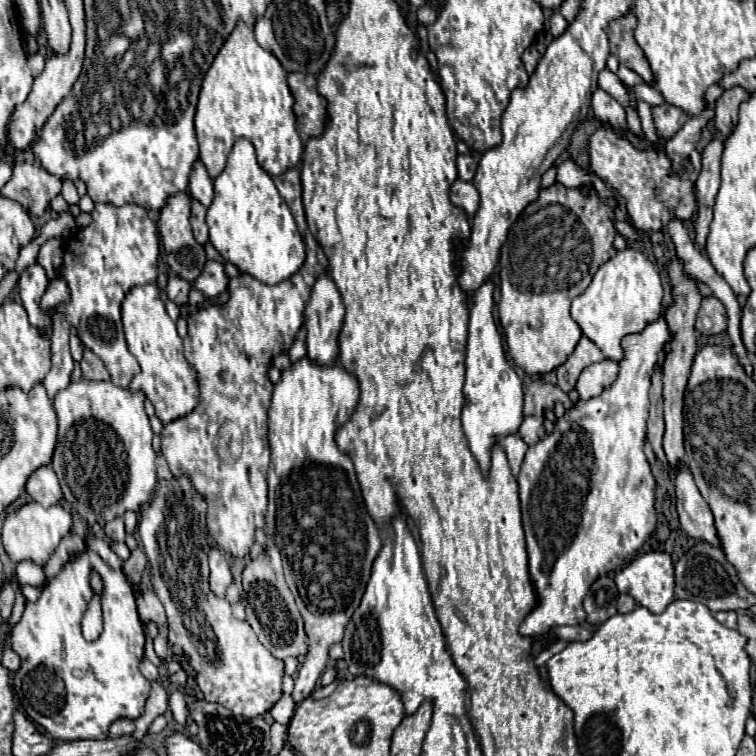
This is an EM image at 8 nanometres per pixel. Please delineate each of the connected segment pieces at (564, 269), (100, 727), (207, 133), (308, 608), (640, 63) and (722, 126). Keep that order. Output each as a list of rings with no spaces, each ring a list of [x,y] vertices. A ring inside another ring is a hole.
[[[560,182],[542,188],[540,196],[524,208],[510,228],[508,240],[500,252],[502,298],[498,302],[498,318],[508,344],[508,354],[526,374],[534,376],[552,372],[574,352],[578,340],[582,338],[582,330],[570,316],[570,302],[588,288],[596,270],[616,254],[616,248],[612,246],[614,236],[614,208],[600,198],[596,188],[590,186],[582,192],[582,188],[566,188]]]
[[[86,550],[64,564],[62,572],[44,586],[36,602],[26,604],[20,622],[12,630],[12,648],[22,658],[20,670],[14,674],[14,690],[20,698],[24,714],[40,724],[54,740],[102,740],[108,736],[108,728],[118,718],[138,718],[144,710],[144,702],[150,694],[150,682],[140,674],[138,666],[144,658],[144,630],[136,612],[136,600],[132,586],[122,570],[110,568],[96,552]],[[98,570],[104,580],[102,592],[102,618],[104,630],[98,640],[86,642],[80,632],[80,620],[88,608],[92,596],[88,574]]]
[[[240,20],[204,76],[194,116],[200,160],[206,164],[210,176],[216,178],[224,170],[226,158],[238,138],[248,138],[254,144],[258,164],[270,176],[296,168],[304,148],[296,132],[292,106],[294,98],[288,90],[282,64],[256,42],[252,28]]]
[[[302,358],[292,364],[290,370],[282,372],[282,380],[274,384],[270,408],[268,408],[268,426],[270,426],[270,448],[272,462],[268,476],[284,476],[278,482],[270,482],[270,488],[276,490],[276,534],[274,540],[282,552],[286,582],[292,592],[298,594],[300,614],[304,618],[308,652],[306,660],[298,670],[292,698],[302,702],[308,698],[328,664],[328,650],[332,644],[342,640],[346,622],[352,612],[358,608],[366,582],[370,578],[372,562],[382,548],[380,530],[366,512],[364,500],[360,496],[360,486],[354,474],[352,460],[342,454],[334,442],[334,434],[342,422],[350,420],[354,406],[358,404],[358,382],[342,366],[316,366],[312,360]]]
[[[632,12],[610,22],[610,26],[606,28],[606,32],[610,34],[610,52],[618,56],[618,60],[624,62],[628,68],[632,68],[638,76],[642,76],[644,82],[652,82],[654,74],[644,58],[642,48],[634,40],[634,28],[636,16]]]
[[[734,86],[734,88],[726,90],[726,92],[718,98],[714,122],[716,122],[716,128],[718,128],[724,136],[728,136],[728,134],[734,130],[734,126],[738,124],[738,108],[740,108],[740,104],[742,104],[746,98],[750,98],[750,94],[748,94],[744,88],[740,88],[740,86]]]

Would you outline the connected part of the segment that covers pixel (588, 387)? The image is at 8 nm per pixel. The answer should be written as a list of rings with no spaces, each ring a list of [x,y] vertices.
[[[602,360],[602,362],[590,364],[580,374],[576,390],[578,390],[580,398],[584,398],[584,400],[594,398],[594,396],[602,394],[604,384],[612,386],[616,376],[618,376],[618,362],[614,362],[614,360]]]

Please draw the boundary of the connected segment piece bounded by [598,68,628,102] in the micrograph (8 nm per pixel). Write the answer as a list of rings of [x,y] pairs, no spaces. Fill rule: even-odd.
[[[608,68],[602,70],[602,74],[598,74],[598,88],[602,88],[604,92],[608,92],[612,98],[624,102],[628,100],[628,92],[622,86],[622,82],[618,80],[618,76],[614,72],[610,72]]]

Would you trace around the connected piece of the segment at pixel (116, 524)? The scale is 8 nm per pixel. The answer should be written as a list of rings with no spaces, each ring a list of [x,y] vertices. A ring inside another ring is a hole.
[[[114,518],[112,522],[106,522],[104,532],[106,532],[106,536],[108,536],[110,540],[114,540],[114,542],[124,542],[126,532],[124,532],[124,522],[122,522],[122,518]]]

